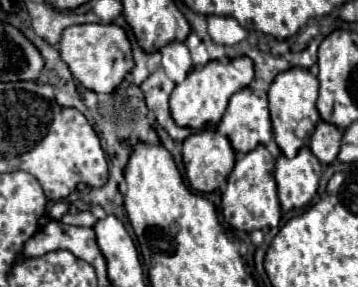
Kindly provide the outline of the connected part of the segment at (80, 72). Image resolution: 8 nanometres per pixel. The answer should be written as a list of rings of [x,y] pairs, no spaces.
[[[115,23],[71,25],[63,31],[59,51],[61,59],[69,65],[73,77],[95,93],[113,93],[123,83],[125,75],[135,67],[129,37],[125,29]]]

